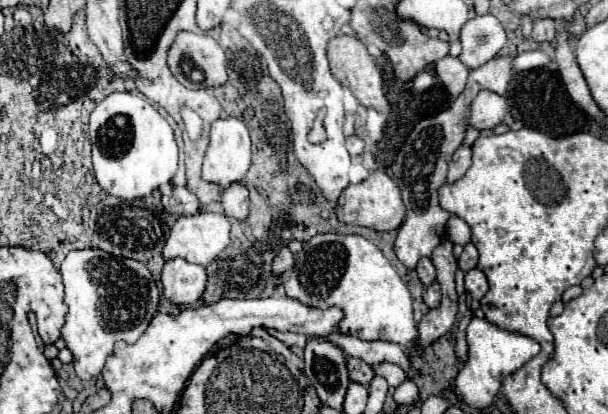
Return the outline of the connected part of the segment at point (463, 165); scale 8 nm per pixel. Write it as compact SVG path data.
M460 147L460 149L452 155L452 161L450 161L450 167L448 167L446 183L458 181L458 179L468 171L470 163L472 163L472 147Z

